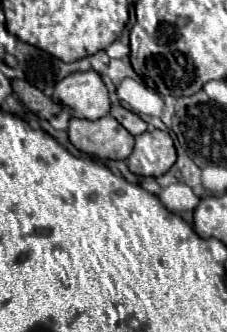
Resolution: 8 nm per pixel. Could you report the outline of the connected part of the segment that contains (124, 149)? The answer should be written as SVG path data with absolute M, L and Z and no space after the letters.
M103 116L99 120L81 120L81 118L71 118L69 120L69 140L71 144L87 154L99 156L101 160L125 160L131 150L133 150L133 136L113 118L113 116Z

